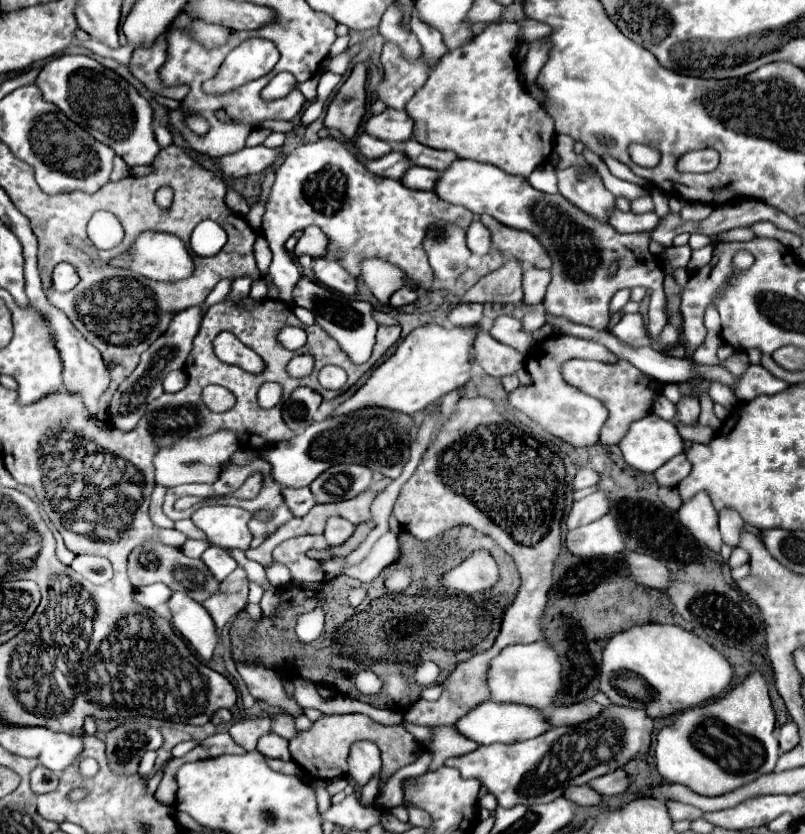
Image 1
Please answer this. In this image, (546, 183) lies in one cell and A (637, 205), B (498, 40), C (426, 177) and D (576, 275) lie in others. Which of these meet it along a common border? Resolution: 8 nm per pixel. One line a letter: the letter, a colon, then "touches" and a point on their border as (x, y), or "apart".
A: apart
B: touches (536, 167)
C: apart
D: touches (540, 189)

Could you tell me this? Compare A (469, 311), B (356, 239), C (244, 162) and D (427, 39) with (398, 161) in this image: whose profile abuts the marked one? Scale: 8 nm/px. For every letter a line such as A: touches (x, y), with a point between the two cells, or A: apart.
A: apart
B: touches (380, 175)
C: apart
D: apart

